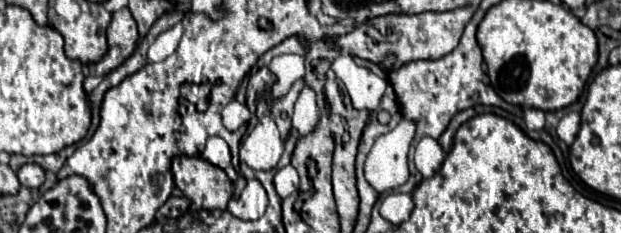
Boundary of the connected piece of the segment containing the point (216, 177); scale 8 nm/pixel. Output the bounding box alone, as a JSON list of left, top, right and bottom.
[172,157,232,211]

